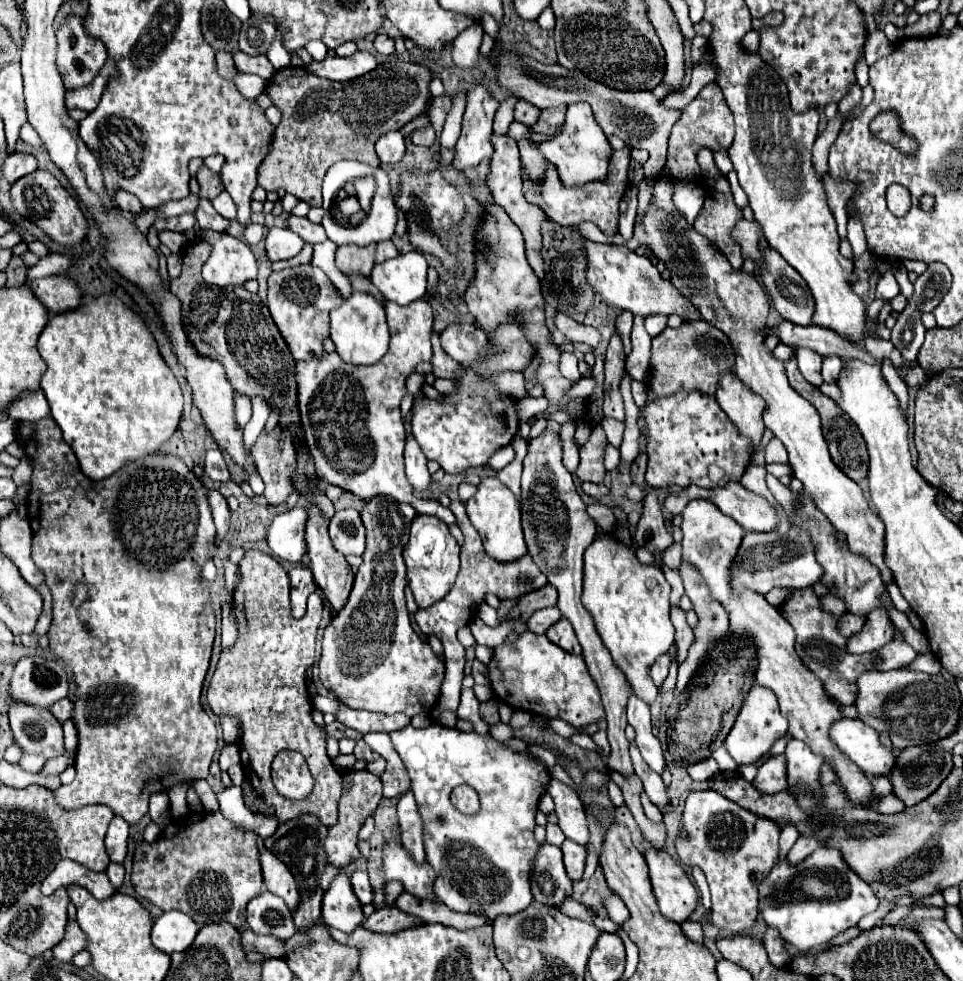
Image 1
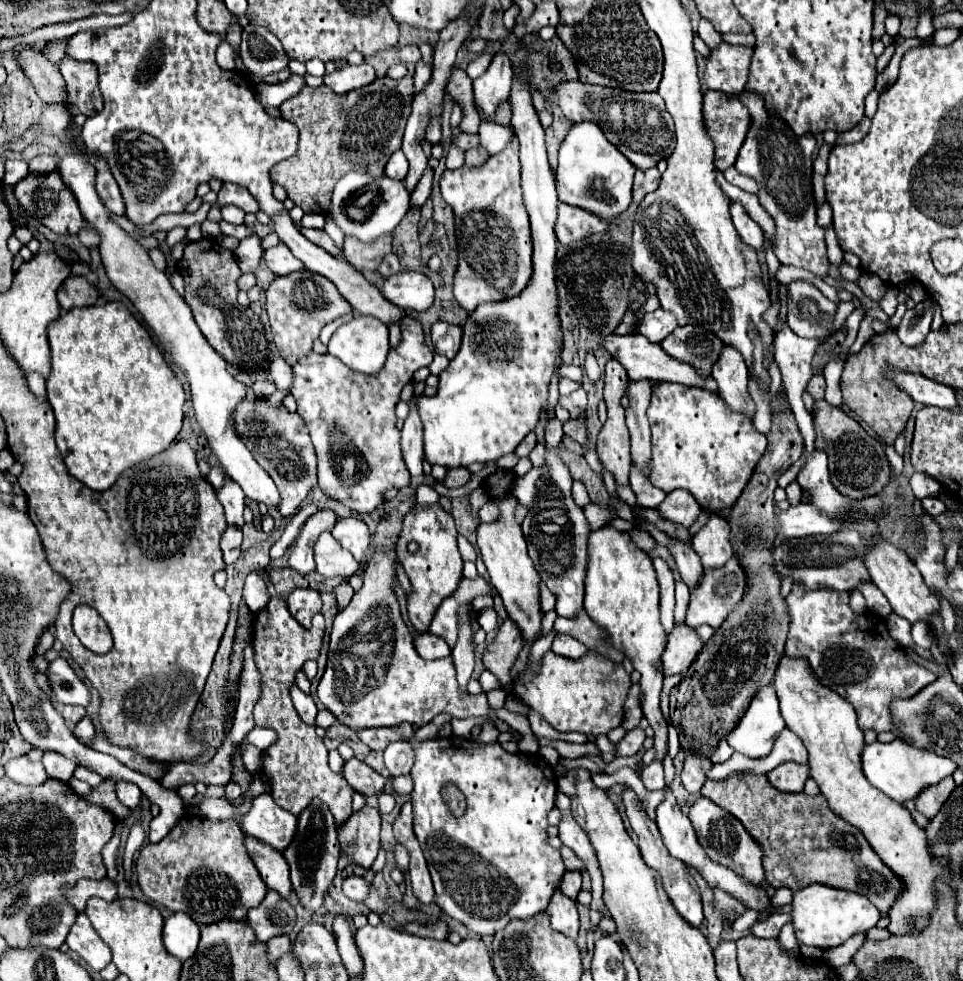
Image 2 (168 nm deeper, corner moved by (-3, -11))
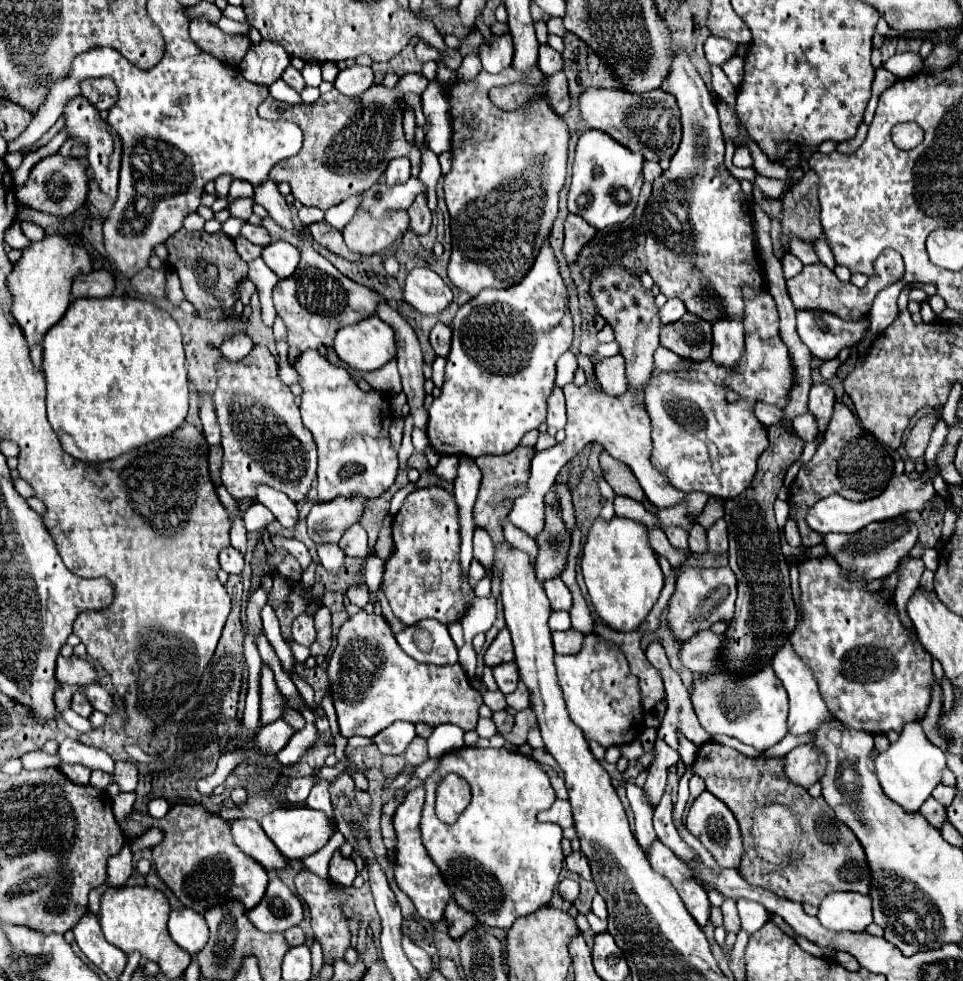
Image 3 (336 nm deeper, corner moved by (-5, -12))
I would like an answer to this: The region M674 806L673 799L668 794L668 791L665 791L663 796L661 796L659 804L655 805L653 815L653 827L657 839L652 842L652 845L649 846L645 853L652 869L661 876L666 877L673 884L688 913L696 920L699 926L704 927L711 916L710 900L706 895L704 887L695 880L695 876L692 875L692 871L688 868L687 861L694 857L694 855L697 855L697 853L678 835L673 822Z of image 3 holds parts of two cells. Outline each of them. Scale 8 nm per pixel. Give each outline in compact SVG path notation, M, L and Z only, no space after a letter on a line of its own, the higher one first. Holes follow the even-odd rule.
M665 791L663 796L661 796L659 804L655 805L653 827L657 839L660 839L662 844L668 846L678 858L688 861L697 853L678 835L673 822L674 806L673 799L668 794L668 791Z
M660 839L654 840L645 853L652 869L666 877L676 888L684 907L692 918L699 926L706 926L711 916L710 900L704 887L692 875L687 861L678 858L668 846L660 842Z

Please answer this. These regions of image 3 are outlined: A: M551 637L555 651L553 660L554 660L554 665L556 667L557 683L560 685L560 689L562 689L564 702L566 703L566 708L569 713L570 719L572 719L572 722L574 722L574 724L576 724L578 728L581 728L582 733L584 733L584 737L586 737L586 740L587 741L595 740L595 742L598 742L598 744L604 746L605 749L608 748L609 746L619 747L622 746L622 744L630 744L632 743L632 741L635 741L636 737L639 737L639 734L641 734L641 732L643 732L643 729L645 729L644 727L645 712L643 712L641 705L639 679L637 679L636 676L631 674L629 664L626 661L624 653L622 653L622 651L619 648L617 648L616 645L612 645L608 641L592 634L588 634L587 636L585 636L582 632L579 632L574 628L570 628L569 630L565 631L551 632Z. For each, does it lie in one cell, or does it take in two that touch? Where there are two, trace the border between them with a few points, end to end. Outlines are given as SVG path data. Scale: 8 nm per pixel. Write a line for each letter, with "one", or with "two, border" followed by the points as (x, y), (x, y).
A: two, border (585, 636), (577, 652), (555, 654)

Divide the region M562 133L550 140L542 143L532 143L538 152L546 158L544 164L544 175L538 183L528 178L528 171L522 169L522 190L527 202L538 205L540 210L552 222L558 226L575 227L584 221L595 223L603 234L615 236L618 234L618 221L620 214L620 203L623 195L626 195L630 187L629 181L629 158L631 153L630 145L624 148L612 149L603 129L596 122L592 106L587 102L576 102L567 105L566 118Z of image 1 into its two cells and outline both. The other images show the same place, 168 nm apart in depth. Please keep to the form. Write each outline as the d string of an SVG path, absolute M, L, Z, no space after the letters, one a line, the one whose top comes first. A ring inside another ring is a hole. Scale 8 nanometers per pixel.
M576 102L567 105L566 118L562 133L542 143L532 143L538 152L556 167L563 184L580 186L592 180L604 179L608 175L608 164L612 146L610 146L603 129L596 122L592 106L587 102Z
M630 145L624 148L612 149L608 164L608 175L604 179L592 180L580 186L568 186L563 184L556 167L552 162L544 164L544 175L538 183L528 178L528 171L522 169L522 190L527 202L538 205L540 210L552 222L558 226L575 227L584 221L595 223L603 234L615 236L618 234L618 221L620 214L620 203L623 195L626 195L630 187L629 181L629 158L631 153Z

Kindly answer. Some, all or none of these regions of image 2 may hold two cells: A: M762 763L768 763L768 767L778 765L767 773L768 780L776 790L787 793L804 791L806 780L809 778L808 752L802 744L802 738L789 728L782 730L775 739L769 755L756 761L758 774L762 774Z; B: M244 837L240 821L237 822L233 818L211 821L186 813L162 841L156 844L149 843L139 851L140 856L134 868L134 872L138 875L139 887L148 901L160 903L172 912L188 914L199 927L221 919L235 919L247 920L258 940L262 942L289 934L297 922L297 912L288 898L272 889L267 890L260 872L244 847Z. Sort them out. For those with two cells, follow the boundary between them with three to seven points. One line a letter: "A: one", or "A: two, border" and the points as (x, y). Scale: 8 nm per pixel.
A: two, border (807, 764), (785, 761), (778, 765)
B: two, border (267, 890), (262, 900), (246, 913), (247, 919)

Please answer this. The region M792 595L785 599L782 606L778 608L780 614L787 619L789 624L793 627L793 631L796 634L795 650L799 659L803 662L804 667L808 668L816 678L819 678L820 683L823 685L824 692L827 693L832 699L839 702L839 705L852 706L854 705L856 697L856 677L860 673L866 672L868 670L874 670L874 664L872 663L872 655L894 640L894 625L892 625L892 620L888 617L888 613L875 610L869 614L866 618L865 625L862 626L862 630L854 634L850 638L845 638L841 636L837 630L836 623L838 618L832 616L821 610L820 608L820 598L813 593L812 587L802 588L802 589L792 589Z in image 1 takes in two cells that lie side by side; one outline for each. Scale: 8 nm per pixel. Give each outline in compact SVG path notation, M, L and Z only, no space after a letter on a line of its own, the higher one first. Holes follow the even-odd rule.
M812 587L792 589L792 595L785 599L778 608L780 614L787 619L796 634L795 650L804 667L808 668L823 685L824 692L839 705L852 706L856 697L856 677L860 673L874 670L872 653L848 654L846 642L848 638L841 636L837 630L838 618L821 610L820 598L813 593Z
M875 610L866 618L862 630L848 638L846 652L849 654L875 653L894 640L894 625L888 613Z

